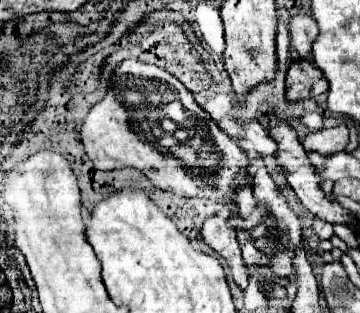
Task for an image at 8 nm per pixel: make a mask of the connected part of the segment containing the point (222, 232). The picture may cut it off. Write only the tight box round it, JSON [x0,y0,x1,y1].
[202,215,248,289]

